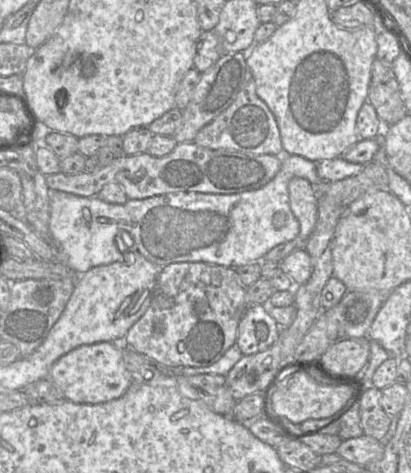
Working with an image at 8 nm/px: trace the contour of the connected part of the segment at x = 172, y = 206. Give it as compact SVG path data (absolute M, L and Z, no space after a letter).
M283 154L282 166L278 173L266 185L261 188L244 191L236 194L214 194L214 193L200 193L200 192L173 192L162 195L155 195L145 199L128 199L124 204L112 204L101 200L98 195L91 197L81 197L71 193L66 193L59 190L49 188L49 205L50 205L50 219L49 219L49 233L50 240L57 248L57 262L68 266L78 274L84 274L93 267L100 265L108 265L114 262L123 261L124 253L121 253L116 245L115 236L120 231L126 230L133 242L133 252L140 253L145 259L153 264L159 266L166 266L178 262L204 262L207 264L217 264L224 267L237 268L249 263L260 263L264 256L275 246L293 241L299 235L300 223L294 216L290 208L290 199L288 185L292 178L300 177L308 180L313 185L321 181L339 181L348 177L358 175L365 167L366 164L351 163L346 161L343 157L334 159L326 159L320 161L311 161L299 155Z

